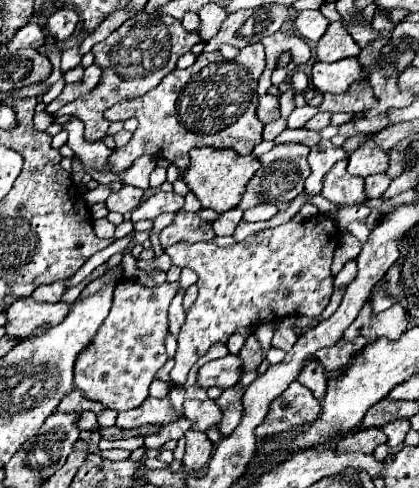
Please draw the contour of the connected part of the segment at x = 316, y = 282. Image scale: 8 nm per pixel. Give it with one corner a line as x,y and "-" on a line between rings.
310,218
298,224
280,224
230,248
220,248
212,242
178,242
162,248
174,266
190,268
198,274
198,298
186,310
186,320
178,334
176,366
170,372
174,384
182,386
196,360
212,344
226,344
236,328
272,324
294,314
320,316
334,290
330,264
338,244
336,238
338,226
332,218

